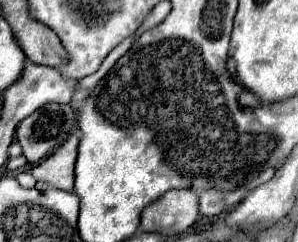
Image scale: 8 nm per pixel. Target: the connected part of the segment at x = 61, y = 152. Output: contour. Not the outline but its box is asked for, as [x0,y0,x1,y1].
[32,133,78,191]

